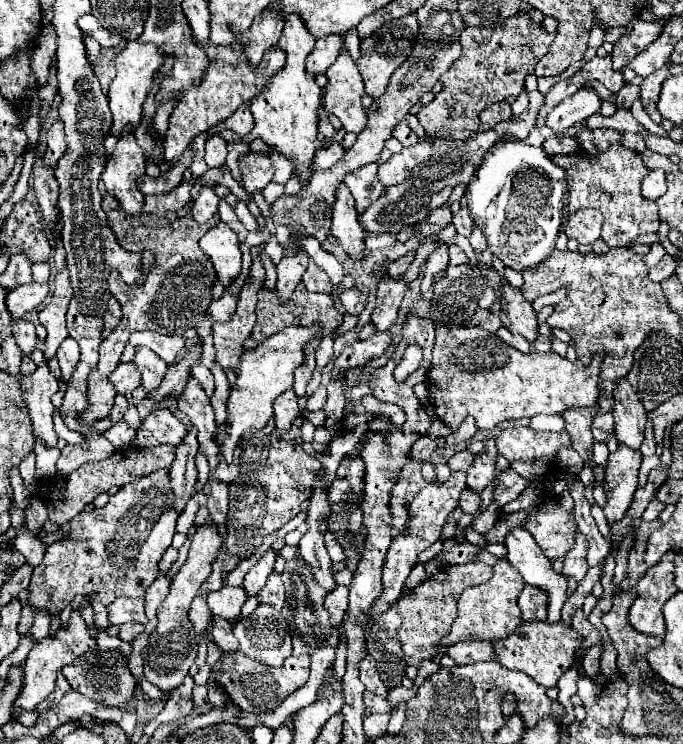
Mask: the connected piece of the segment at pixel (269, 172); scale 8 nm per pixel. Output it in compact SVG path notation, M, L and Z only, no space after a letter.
M249 156L249 158L243 158L239 160L239 169L242 175L242 187L243 187L243 174L247 174L247 192L253 194L255 190L261 190L265 188L271 180L273 180L273 164L267 156Z

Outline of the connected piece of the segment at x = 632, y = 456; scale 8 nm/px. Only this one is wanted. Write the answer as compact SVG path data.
M619 446L615 454L609 456L605 466L605 486L607 486L607 504L603 506L607 524L619 522L633 502L637 490L637 470L641 464L641 454Z

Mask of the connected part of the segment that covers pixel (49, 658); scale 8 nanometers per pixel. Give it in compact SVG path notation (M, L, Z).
M93 594L85 596L85 598L83 598L83 604L81 604L77 610L71 612L69 622L67 622L67 628L59 628L57 634L43 638L41 642L37 642L37 644L31 648L31 652L29 652L29 656L27 656L27 660L25 660L25 684L23 684L23 690L21 690L19 698L17 698L15 704L13 704L13 712L15 712L17 708L25 708L25 710L37 708L37 704L43 702L43 700L55 690L55 674L57 674L65 664L71 664L75 656L85 654L89 648L95 646L95 638L91 638L89 628L87 628L83 616L81 616L81 610L91 604L91 598L93 598Z

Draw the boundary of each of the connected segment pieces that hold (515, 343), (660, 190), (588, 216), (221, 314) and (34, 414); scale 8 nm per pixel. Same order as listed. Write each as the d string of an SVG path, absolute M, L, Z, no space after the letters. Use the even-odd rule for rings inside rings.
M505 326L499 328L497 336L501 336L501 340L505 340L509 346L513 346L513 348L517 348L517 350L521 350L521 352L529 352L529 350L531 350L531 344L525 342L525 338L521 338L521 336L505 330Z
M651 170L645 180L643 180L643 186L641 186L641 194L649 200L655 200L659 198L661 194L665 194L667 186L665 186L665 172L663 170Z
M585 208L569 214L565 234L569 238L577 238L579 244L593 244L601 234L601 226L603 226L601 212L593 208Z
M225 290L221 298L209 304L207 316L211 318L211 322L229 322L229 318L233 318L235 308L237 308L237 294L231 294Z
M41 364L31 376L21 378L21 390L23 398L29 406L31 422L33 422L33 434L35 438L43 440L45 446L53 448L57 444L57 432L53 430L53 402L51 396L57 392L59 382L47 368L47 364Z

